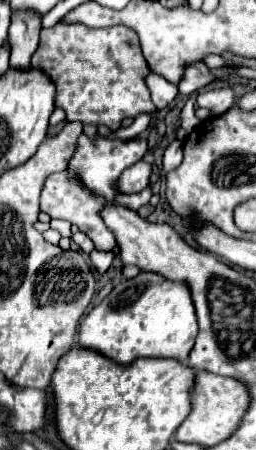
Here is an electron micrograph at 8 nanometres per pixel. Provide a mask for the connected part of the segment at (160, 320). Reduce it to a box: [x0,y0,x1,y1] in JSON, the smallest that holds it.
[77,272,197,366]

